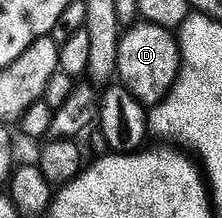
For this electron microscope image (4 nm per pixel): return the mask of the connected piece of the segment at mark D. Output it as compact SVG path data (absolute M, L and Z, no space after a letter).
M139 22L121 35L115 62L116 79L147 106L158 104L175 83L179 72L179 48L176 37L156 24Z

